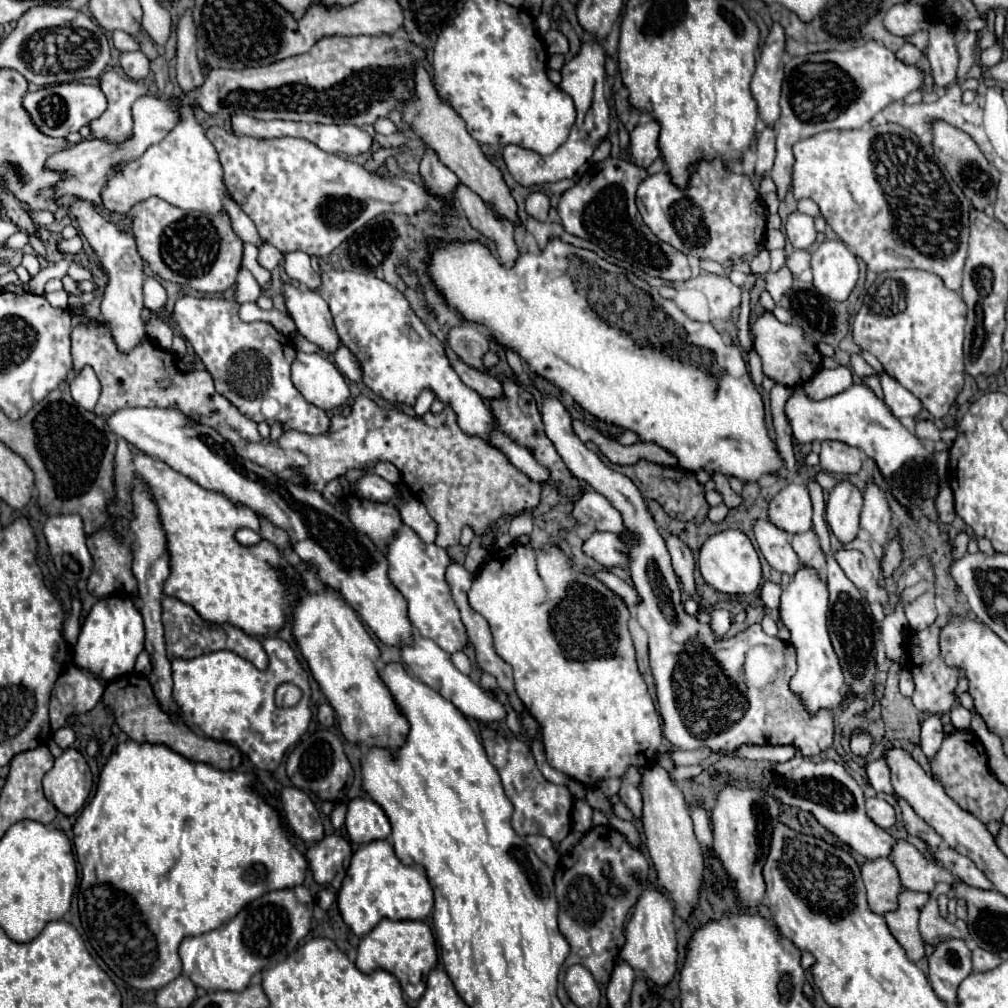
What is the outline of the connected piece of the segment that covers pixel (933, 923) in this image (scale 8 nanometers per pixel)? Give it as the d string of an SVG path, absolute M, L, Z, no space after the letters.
M929 899L925 903L925 907L921 909L919 931L921 931L921 937L929 945L935 945L937 941L943 941L943 939L949 939L949 937L959 937L959 939L967 939L969 937L965 921L949 923L945 917L939 915L935 899Z

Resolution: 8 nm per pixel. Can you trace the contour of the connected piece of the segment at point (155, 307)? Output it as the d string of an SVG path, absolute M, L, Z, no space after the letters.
M147 277L145 279L145 285L143 285L143 301L145 301L145 307L151 309L153 313L161 313L165 309L165 303L167 303L167 293L165 289L161 287L161 283L153 277Z

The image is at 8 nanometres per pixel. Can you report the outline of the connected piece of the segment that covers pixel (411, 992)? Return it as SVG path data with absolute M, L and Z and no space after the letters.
M381 919L377 927L367 933L357 947L357 967L363 973L373 973L377 969L385 969L393 973L405 995L411 999L419 999L427 987L427 975L437 963L437 947L431 927L423 921L391 921Z

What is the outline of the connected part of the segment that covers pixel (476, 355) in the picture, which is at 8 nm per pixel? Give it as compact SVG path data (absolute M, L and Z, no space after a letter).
M459 325L449 331L449 347L459 355L463 363L481 363L481 357L489 351L489 339L477 325Z

